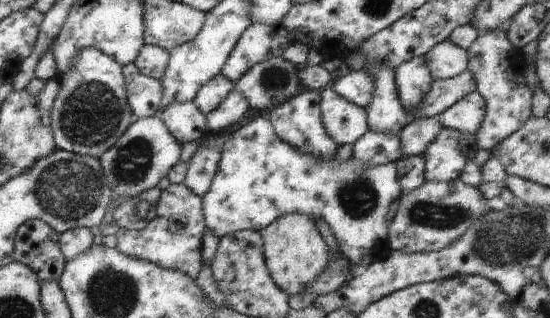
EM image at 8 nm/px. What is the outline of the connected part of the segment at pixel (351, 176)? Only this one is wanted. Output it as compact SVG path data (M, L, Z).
M258 117L236 129L223 142L209 189L201 196L201 209L205 228L218 238L241 230L259 231L280 215L292 211L309 216L318 214L330 227L337 250L351 264L367 267L389 255L387 212L401 194L397 178L395 163L366 167L351 156L339 163L335 154L325 159L300 154L277 138L266 117Z

